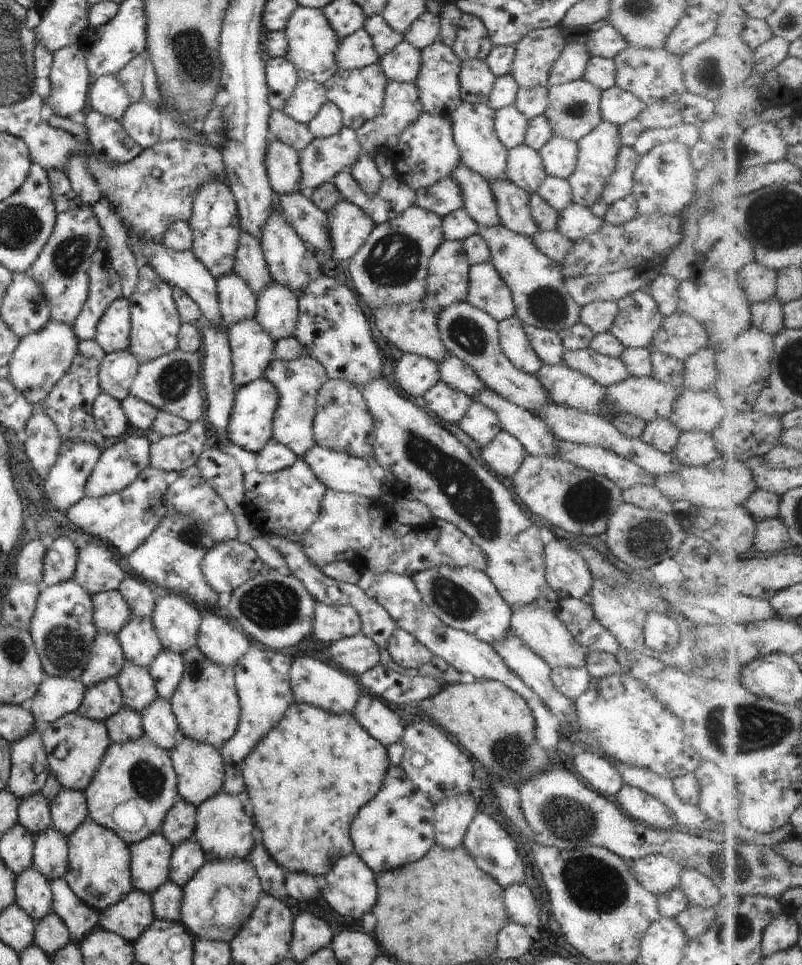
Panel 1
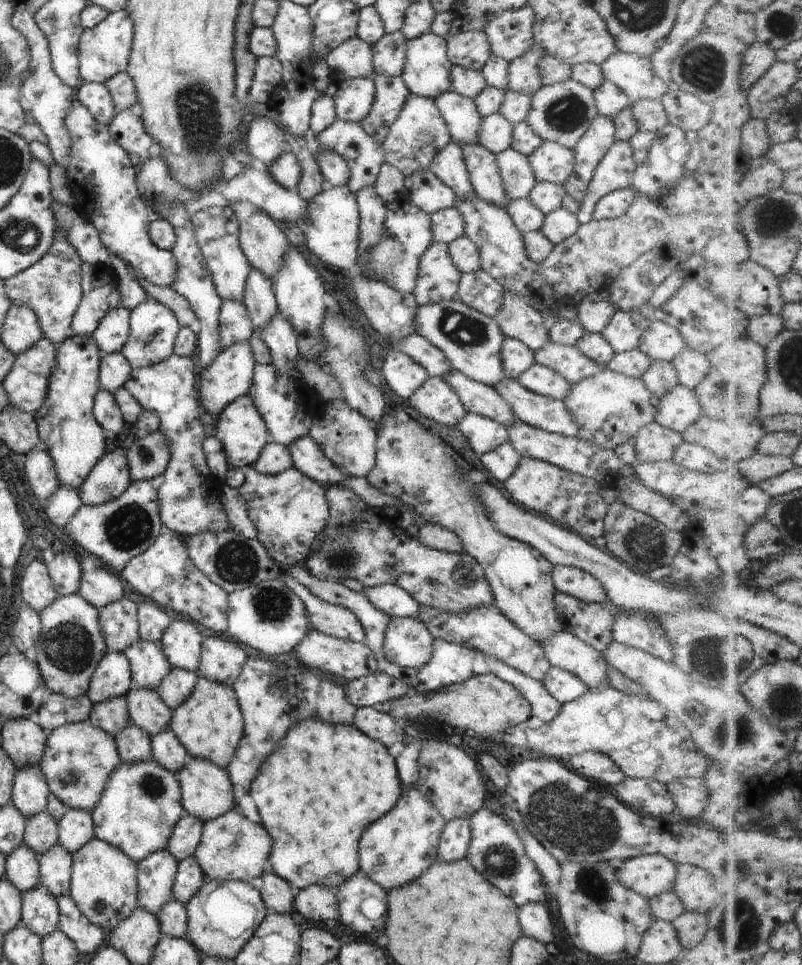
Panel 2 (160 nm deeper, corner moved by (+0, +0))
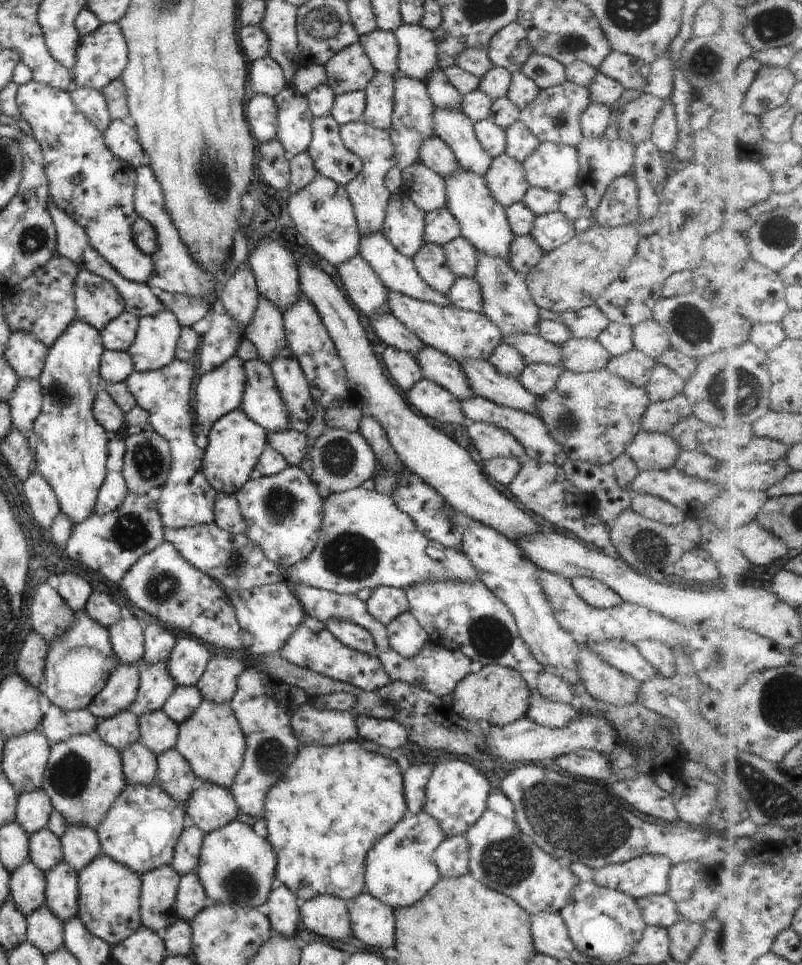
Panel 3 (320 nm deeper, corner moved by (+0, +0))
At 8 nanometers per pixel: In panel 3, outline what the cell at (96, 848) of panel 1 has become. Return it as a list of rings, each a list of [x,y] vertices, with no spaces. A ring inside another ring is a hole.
[[[101,854],[77,874],[76,917],[94,937],[113,946],[141,926],[138,913],[140,878],[134,872]]]

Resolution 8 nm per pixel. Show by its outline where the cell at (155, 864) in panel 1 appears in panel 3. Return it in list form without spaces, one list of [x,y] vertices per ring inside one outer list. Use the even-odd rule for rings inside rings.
[[[165,865],[140,876],[139,910],[141,926],[160,934],[177,918],[174,904],[179,875]]]

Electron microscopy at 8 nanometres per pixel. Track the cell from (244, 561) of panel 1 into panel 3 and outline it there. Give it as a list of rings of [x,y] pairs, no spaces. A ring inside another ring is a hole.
[[[212,522],[162,529],[163,540],[171,544],[183,560],[210,576],[217,584],[222,584],[227,592],[247,590],[284,580],[283,571],[276,564],[269,562],[260,548],[241,533],[236,535],[225,532]]]

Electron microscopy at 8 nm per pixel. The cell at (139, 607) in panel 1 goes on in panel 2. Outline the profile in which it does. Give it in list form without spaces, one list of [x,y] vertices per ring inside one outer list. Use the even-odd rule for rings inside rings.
[[[153,602],[136,604],[138,638],[159,644],[160,638],[169,626],[172,616]]]

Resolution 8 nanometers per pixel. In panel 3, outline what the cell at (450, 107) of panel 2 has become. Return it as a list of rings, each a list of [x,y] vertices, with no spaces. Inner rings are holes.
[[[433,67],[424,78],[424,83],[435,107],[456,108],[460,110],[462,96],[447,80],[445,73],[439,67]]]

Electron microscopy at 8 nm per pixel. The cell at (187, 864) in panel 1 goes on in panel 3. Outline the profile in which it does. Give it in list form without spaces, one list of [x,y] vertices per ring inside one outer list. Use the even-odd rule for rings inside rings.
[[[196,869],[179,877],[175,897],[175,914],[183,922],[190,924],[194,916],[211,902],[196,875]]]

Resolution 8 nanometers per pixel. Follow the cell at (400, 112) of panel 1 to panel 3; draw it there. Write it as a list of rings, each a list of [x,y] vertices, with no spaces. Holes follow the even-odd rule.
[[[376,72],[362,90],[365,95],[361,120],[370,127],[387,131],[393,108],[393,79],[385,73]]]

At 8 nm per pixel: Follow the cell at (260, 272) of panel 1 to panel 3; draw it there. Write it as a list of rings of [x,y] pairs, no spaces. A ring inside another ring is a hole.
[[[260,295],[250,323],[243,332],[244,338],[255,347],[258,359],[266,365],[286,347],[282,314],[270,300]]]

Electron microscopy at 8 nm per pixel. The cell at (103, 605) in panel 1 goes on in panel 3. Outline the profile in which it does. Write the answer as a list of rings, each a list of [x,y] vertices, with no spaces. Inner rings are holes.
[[[127,613],[107,628],[109,644],[119,664],[133,665],[144,653],[142,629],[135,616]]]

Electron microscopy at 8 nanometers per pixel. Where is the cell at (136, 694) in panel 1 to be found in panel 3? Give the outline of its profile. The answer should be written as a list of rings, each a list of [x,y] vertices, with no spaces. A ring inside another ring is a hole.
[[[162,710],[143,713],[138,718],[138,741],[155,756],[174,748],[178,726]]]

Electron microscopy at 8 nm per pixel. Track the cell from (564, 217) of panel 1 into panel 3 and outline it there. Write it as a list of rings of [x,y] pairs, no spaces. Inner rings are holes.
[[[558,210],[534,218],[530,234],[543,252],[549,252],[573,238],[574,230],[568,218]]]

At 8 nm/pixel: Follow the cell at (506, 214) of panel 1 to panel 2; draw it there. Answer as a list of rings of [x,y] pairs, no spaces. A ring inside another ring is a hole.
[[[475,141],[459,148],[474,194],[506,210],[509,201],[504,197],[494,155]]]

